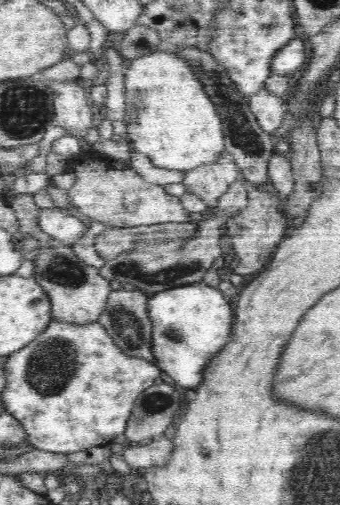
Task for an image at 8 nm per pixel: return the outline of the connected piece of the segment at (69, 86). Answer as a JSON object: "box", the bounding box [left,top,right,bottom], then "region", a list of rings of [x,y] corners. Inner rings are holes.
{"box":[51,81,93,138],"region":[[[55,81],[51,84],[54,108],[53,123],[65,128],[69,135],[85,138],[93,125],[91,107],[87,105],[85,90],[75,81]]]}

